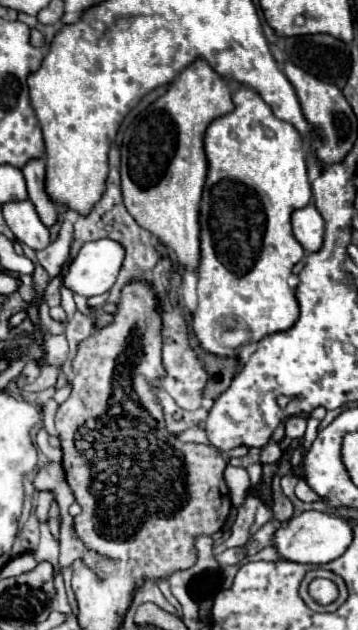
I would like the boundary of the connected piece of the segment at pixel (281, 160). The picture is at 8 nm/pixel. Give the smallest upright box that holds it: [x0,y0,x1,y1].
[193,87,311,355]

